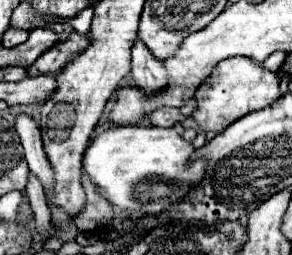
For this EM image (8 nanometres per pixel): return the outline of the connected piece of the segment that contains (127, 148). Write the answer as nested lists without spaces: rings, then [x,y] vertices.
[[[127,125],[107,129],[91,141],[83,157],[83,171],[91,175],[97,191],[119,209],[131,213],[159,213],[165,205],[141,203],[137,199],[137,185],[145,179],[171,181],[181,189],[199,183],[209,165],[209,159],[199,157],[193,161],[191,159],[193,153],[195,153],[193,143],[185,141],[173,127]]]

